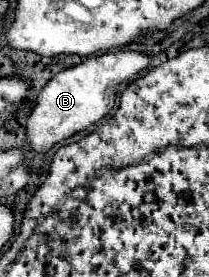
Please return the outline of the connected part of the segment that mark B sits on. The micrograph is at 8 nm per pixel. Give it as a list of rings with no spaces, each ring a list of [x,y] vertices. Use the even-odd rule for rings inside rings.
[[[115,50],[101,54],[97,58],[87,58],[85,62],[57,72],[37,94],[33,112],[27,118],[27,144],[37,152],[45,154],[53,144],[75,136],[97,124],[115,106],[117,88],[135,80],[151,62],[151,56],[133,50]]]

